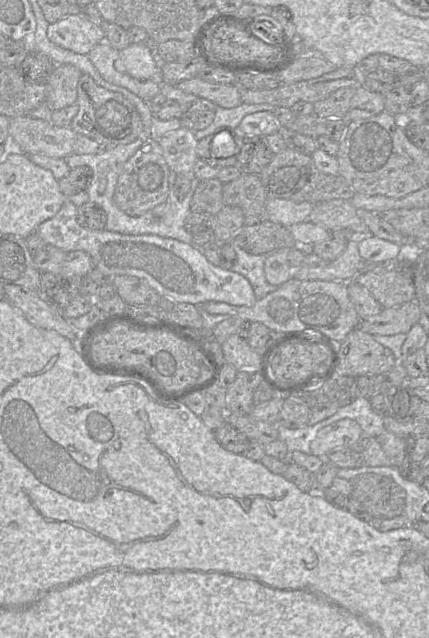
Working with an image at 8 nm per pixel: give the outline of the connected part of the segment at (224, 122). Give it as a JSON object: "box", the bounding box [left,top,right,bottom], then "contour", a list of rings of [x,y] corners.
{"box":[196,103,276,139],"contour":[[[241,103],[234,108],[217,107],[214,111],[215,117],[213,122],[205,129],[196,133],[198,139],[213,134],[220,129],[238,130],[242,119],[251,113],[260,111],[272,111],[276,106],[270,104],[247,104]]]}

